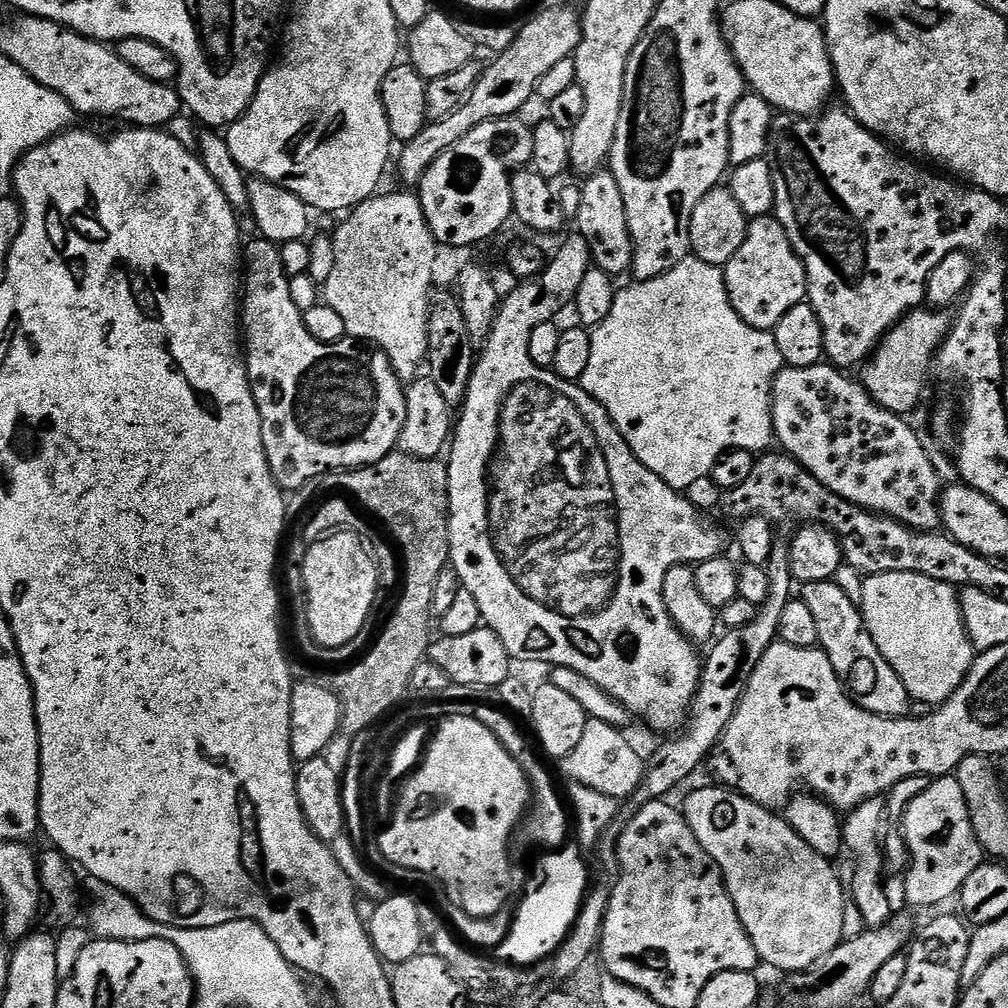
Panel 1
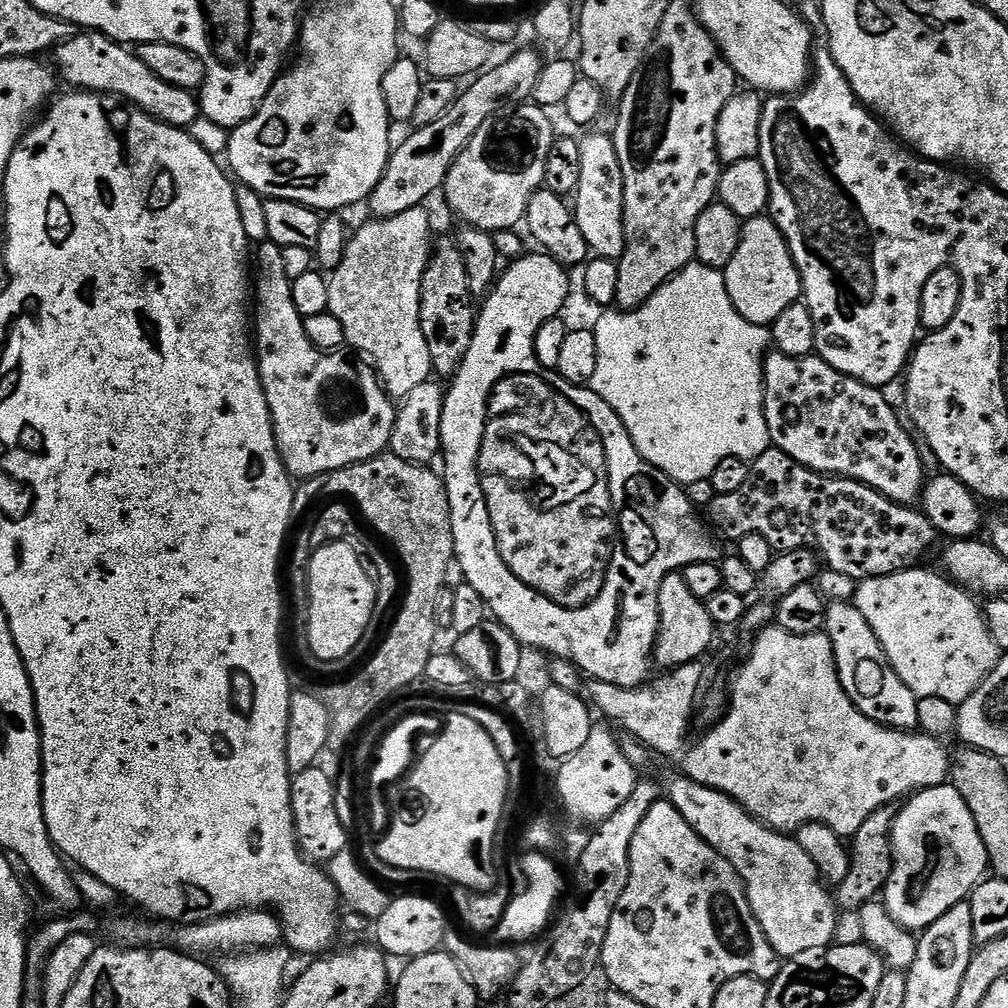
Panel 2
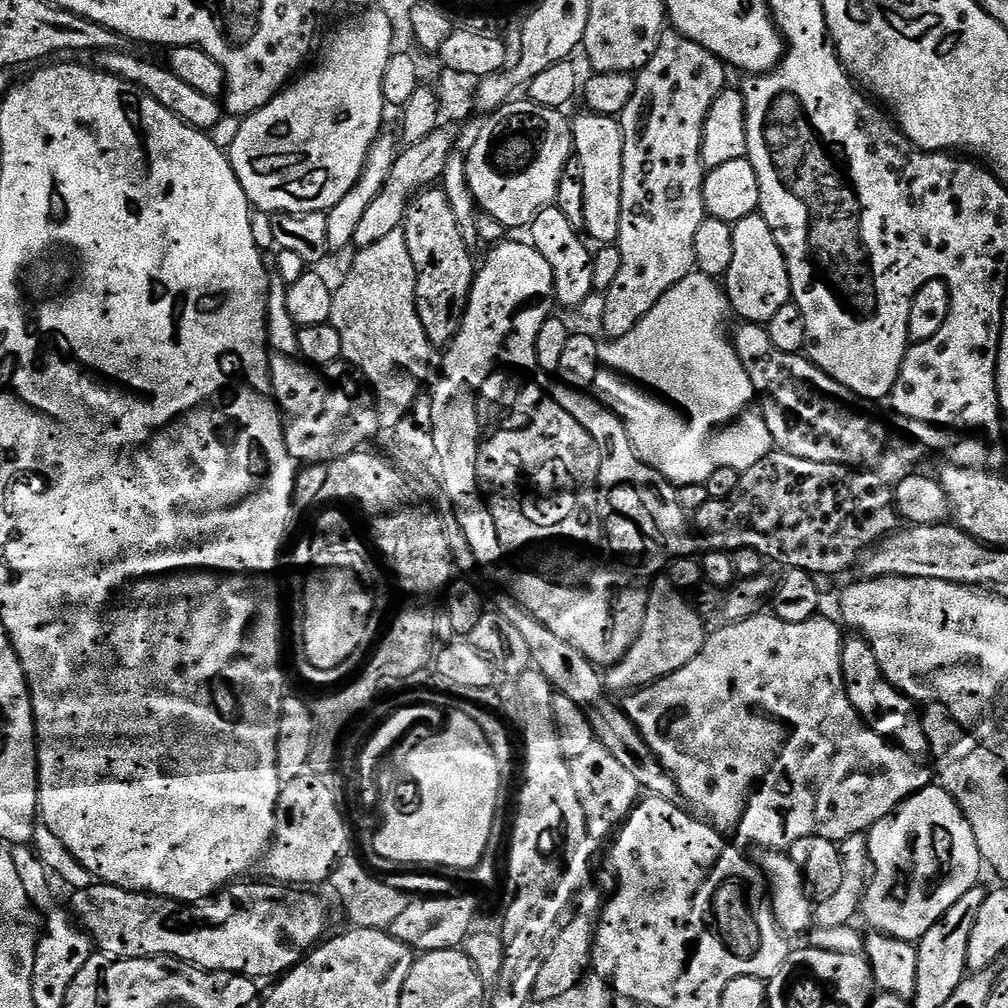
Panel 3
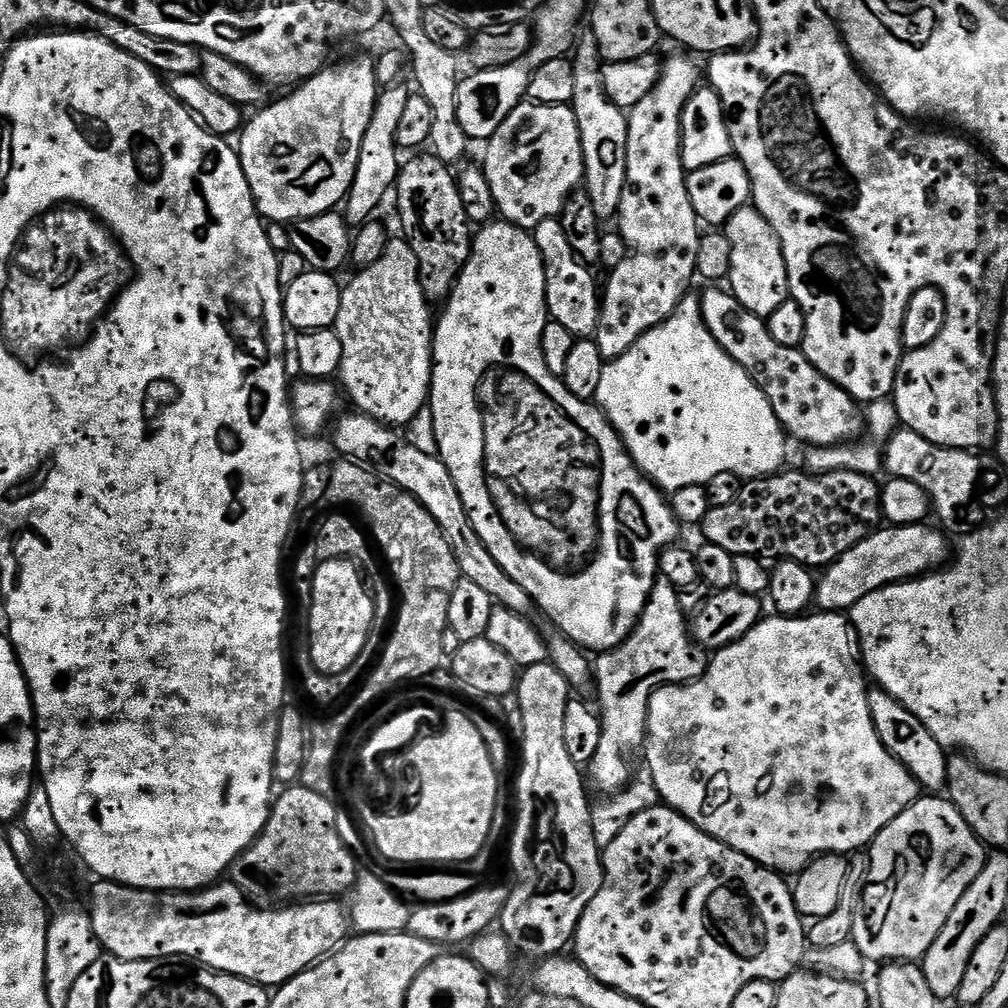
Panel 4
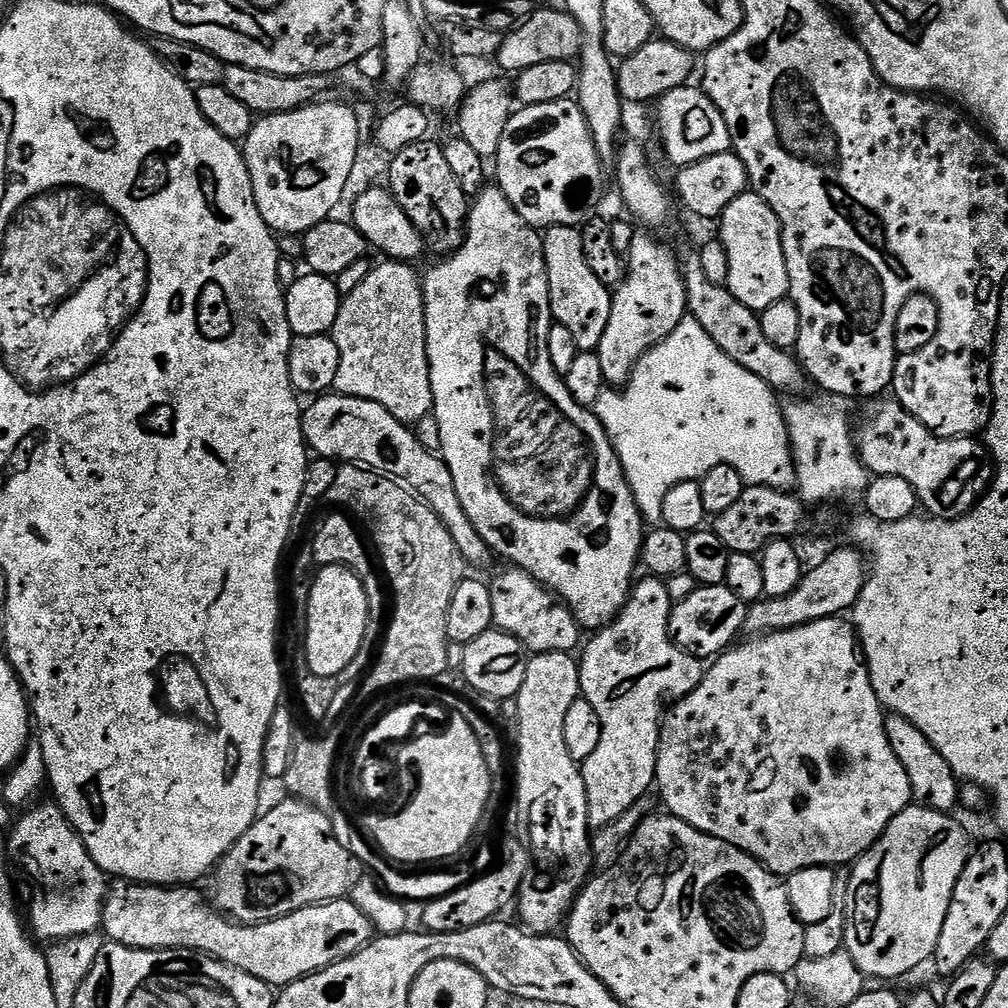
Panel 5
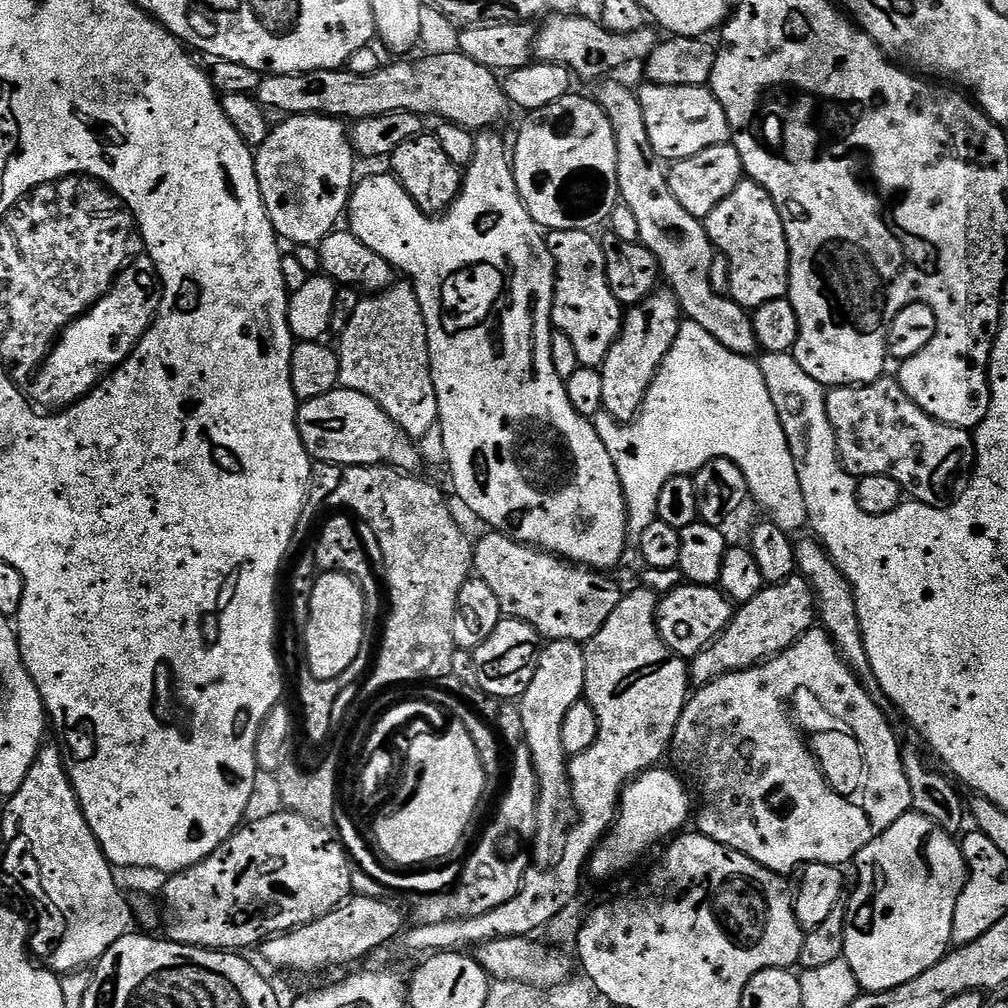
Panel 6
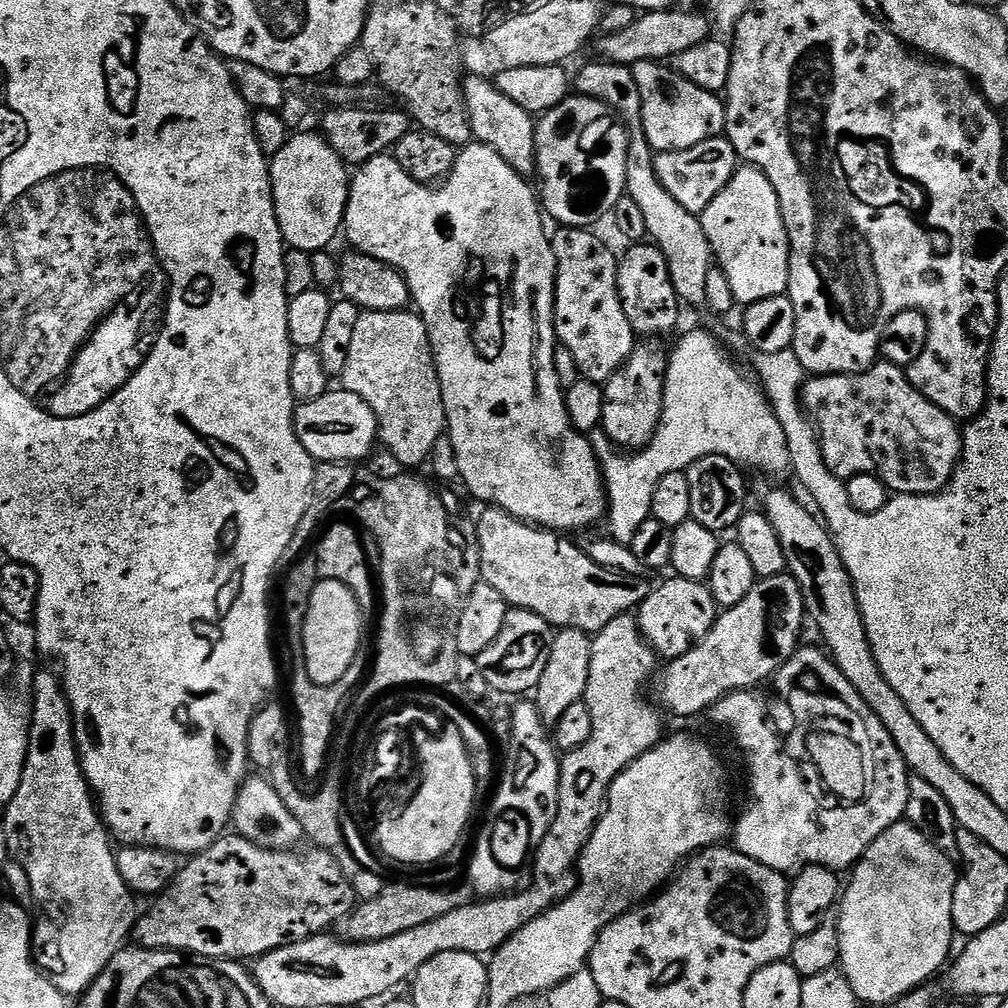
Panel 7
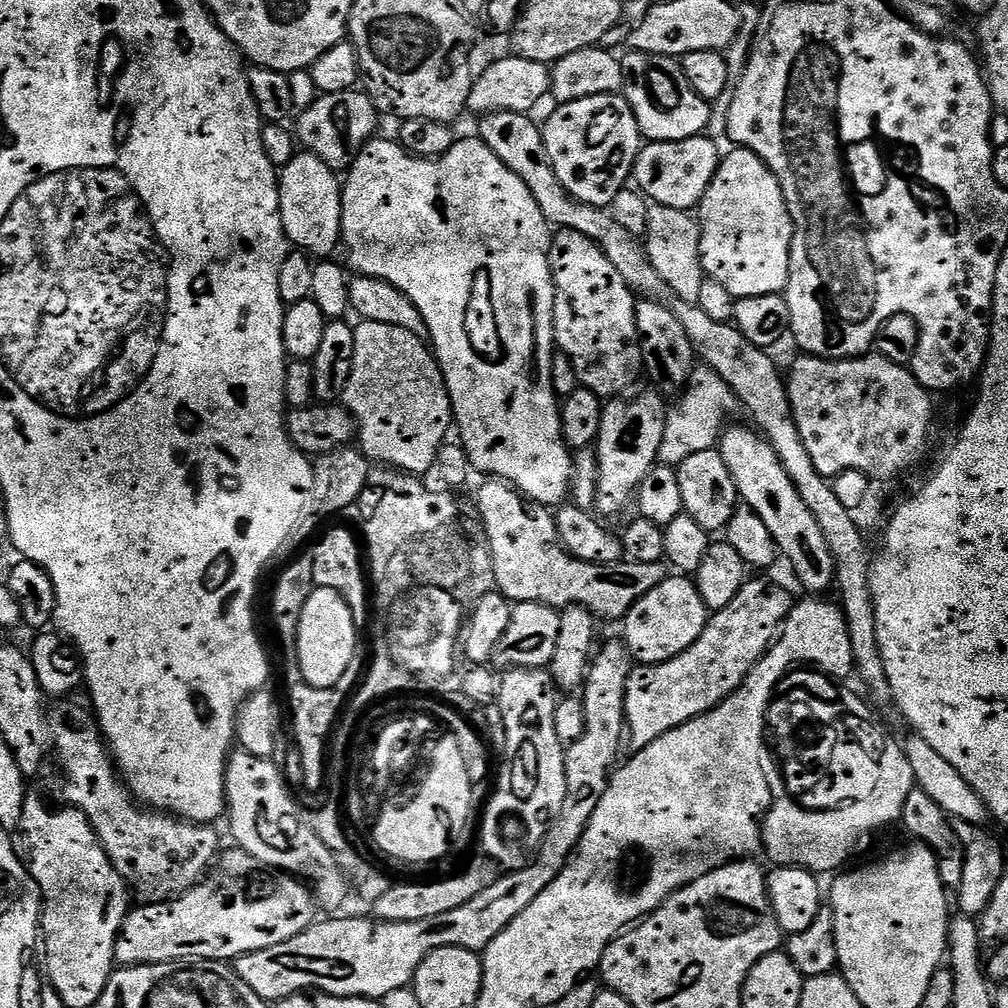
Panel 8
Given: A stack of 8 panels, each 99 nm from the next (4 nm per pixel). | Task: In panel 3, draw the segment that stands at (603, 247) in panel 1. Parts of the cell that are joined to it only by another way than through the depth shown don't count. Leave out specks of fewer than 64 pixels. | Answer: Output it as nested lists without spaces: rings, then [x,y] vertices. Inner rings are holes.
[[[585,111],[584,116],[572,120],[572,143],[586,181],[586,226],[583,231],[593,236],[600,246],[612,246],[620,239],[622,226],[622,158],[624,139],[620,121],[614,116],[599,116]]]

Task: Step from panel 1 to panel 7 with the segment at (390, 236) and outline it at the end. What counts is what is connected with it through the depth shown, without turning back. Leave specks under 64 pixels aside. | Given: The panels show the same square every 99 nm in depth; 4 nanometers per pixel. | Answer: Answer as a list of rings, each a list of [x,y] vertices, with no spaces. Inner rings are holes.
[[[412,310],[398,312],[361,311],[358,327],[354,330],[354,343],[350,346],[350,358],[346,358],[346,370],[342,377],[343,391],[358,394],[374,410],[379,439],[384,440],[392,456],[400,464],[420,464],[431,457],[434,442],[445,435],[446,421],[442,386],[438,382],[436,359],[423,318]]]

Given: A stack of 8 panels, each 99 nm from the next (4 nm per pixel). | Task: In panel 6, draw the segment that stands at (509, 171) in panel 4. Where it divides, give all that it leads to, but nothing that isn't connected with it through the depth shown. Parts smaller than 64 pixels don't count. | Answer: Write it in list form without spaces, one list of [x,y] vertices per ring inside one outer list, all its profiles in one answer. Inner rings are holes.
[[[569,94],[558,102],[537,112],[529,112],[523,118],[524,125],[516,136],[516,145],[510,148],[512,173],[518,186],[518,194],[534,222],[541,229],[582,230],[592,232],[599,224],[607,225],[614,206],[621,203],[618,186],[618,146],[616,128],[595,99]]]

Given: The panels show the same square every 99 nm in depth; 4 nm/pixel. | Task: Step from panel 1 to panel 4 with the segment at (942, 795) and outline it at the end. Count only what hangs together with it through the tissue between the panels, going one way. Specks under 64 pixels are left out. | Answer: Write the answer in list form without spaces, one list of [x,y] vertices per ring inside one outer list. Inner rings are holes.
[[[924,794],[894,822],[890,822],[873,838],[868,855],[868,885],[854,904],[851,940],[862,950],[865,961],[919,961],[928,953],[934,938],[946,926],[946,918],[958,906],[958,898],[970,890],[970,882],[982,874],[986,859],[986,845],[972,832],[962,814],[948,798]]]

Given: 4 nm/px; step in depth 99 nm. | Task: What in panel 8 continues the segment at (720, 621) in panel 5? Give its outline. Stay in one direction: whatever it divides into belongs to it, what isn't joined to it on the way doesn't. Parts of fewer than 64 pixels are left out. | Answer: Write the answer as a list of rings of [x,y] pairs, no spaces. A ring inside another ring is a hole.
[[[672,574],[654,586],[650,594],[634,602],[622,621],[622,640],[637,665],[661,664],[694,646],[708,624],[709,615],[707,606],[702,602],[702,594],[696,588],[695,579],[684,574]]]

